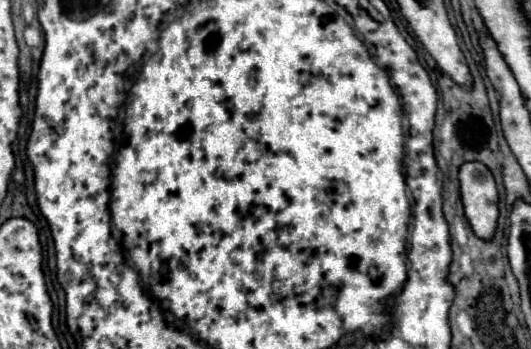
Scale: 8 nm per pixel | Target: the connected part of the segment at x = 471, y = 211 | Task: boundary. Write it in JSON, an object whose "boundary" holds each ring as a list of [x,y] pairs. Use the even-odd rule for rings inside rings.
{"boundary":[[[480,161],[460,167],[460,199],[472,231],[480,239],[492,239],[498,219],[498,191],[492,173]]]}

